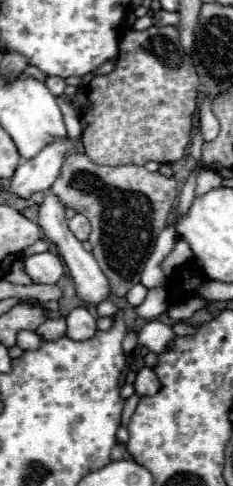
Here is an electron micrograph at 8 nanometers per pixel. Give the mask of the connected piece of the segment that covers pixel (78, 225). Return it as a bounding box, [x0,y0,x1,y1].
[69,214,91,240]

